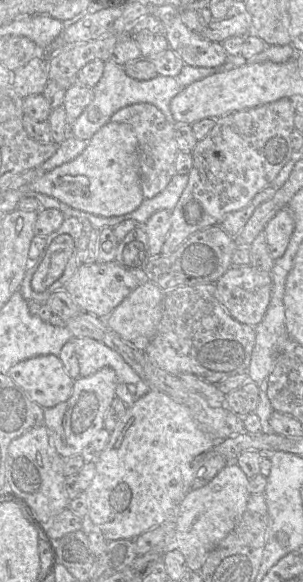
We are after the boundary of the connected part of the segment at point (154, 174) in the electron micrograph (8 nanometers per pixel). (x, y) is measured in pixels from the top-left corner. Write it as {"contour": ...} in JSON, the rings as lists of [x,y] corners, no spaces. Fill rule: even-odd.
{"contour":[[[150,103],[129,105],[115,112],[111,120],[129,124],[138,140],[140,186],[146,199],[159,195],[170,183],[175,171],[175,160],[180,152],[175,139],[175,128],[167,121],[165,115]]]}

